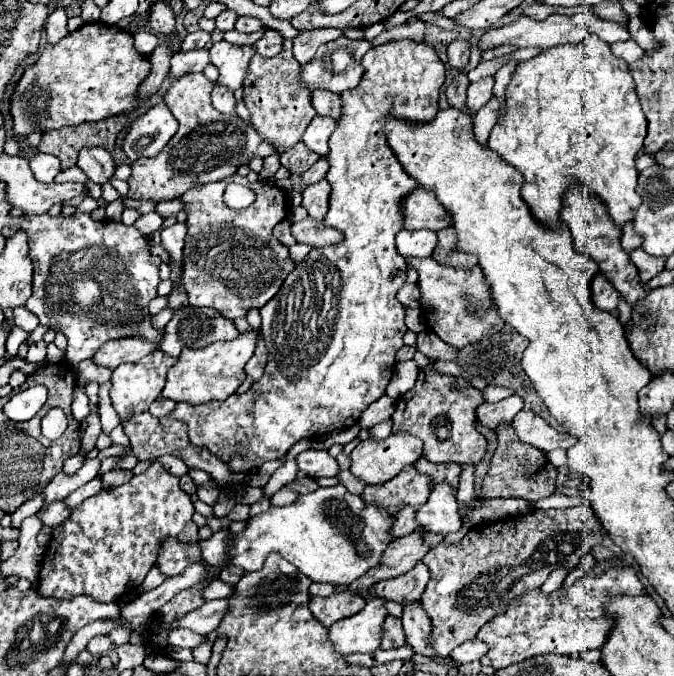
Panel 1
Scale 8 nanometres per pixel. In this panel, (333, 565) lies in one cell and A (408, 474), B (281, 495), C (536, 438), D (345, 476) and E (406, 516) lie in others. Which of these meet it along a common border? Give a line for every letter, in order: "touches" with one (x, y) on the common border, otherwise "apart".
A: touches (377, 505)
B: touches (286, 505)
C: apart
D: touches (350, 491)
E: touches (392, 526)

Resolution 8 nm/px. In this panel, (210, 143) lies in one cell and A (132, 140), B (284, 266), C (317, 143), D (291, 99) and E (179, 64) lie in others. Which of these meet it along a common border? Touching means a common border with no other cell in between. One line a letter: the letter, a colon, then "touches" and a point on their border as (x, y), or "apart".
A: touches (168, 140)
B: touches (207, 183)
C: apart
D: touches (262, 136)
E: touches (187, 73)

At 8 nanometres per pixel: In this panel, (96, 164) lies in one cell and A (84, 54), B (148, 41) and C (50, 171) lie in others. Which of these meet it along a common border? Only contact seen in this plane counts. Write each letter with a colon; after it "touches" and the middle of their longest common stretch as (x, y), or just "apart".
A: apart
B: apart
C: apart

